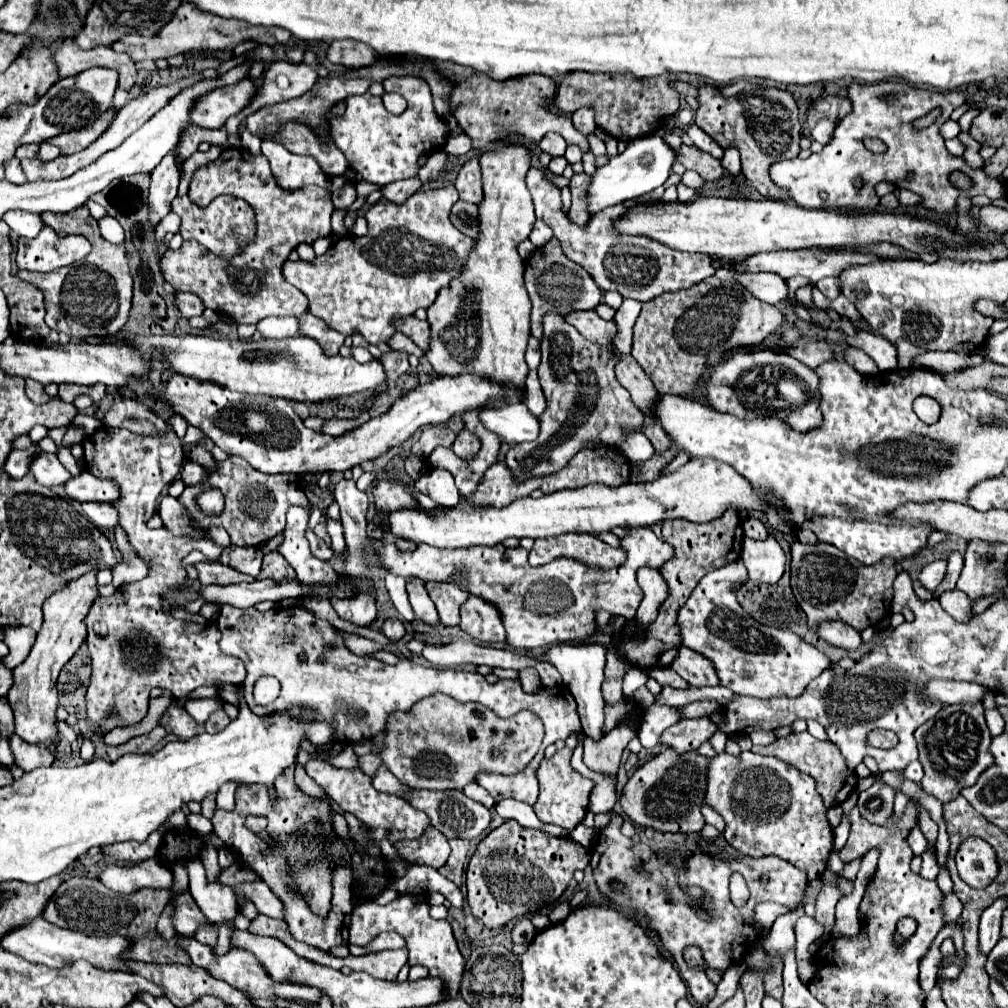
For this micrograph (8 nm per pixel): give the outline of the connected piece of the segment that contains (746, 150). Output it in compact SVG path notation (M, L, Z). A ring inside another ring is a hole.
M702 85L698 89L698 101L700 101L700 109L696 111L696 119L694 123L706 133L710 135L722 149L730 149L736 147L740 151L742 157L742 175L744 179L764 197L768 199L784 199L788 201L790 197L786 195L784 189L776 189L776 185L770 181L768 177L768 167L776 161L782 159L792 159L798 157L800 153L800 121L798 121L798 105L794 101L794 97L788 91L776 89L776 87L750 87L744 89L742 93L734 95L734 97L722 97L718 93L718 89L710 87L710 85Z

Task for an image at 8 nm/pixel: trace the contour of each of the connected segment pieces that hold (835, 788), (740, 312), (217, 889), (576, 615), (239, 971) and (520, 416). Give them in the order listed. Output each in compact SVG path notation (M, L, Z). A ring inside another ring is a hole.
M808 731L790 733L788 737L776 738L772 745L752 747L752 751L758 755L770 755L770 757L776 757L780 761L786 761L788 765L794 765L798 771L810 775L816 781L816 791L820 793L820 797L828 809L834 805L840 805L844 799L850 797L850 793L856 791L856 775L852 775L848 771L840 749L834 743L814 739Z
M716 277L704 279L688 289L680 289L674 293L662 293L652 301L642 303L640 317L634 325L634 341L632 341L632 357L656 385L656 389L672 395L690 393L698 387L698 381L706 373L712 363L720 363L726 353L738 347L756 347L760 345L772 331L776 331L784 321L784 315L778 307L758 301L756 297L748 295L744 287L738 283L722 283Z
M198 859L188 861L188 875L190 875L190 893L194 901L200 905L202 913L208 917L208 921L218 925L238 915L234 889L220 881L208 881L204 865Z
M650 527L626 529L626 535L620 537L620 547L628 553L626 563L620 569L604 571L588 569L588 565L580 565L580 561L572 559L556 559L548 565L532 567L528 563L528 551L522 547L506 549L504 545L476 545L464 549L436 549L432 545L418 545L416 551L402 553L394 543L374 543L382 567L392 575L456 583L466 593L494 603L506 627L506 643L514 649L538 649L566 641L582 641L592 635L592 627L596 627L594 613L598 609L604 609L612 616L634 619L636 607L644 597L636 583L636 571L642 565L660 567L674 553Z
M184 937L180 941L180 945L188 951L188 955L192 957L192 963L194 965L204 967L204 969L210 969L212 971L212 977L222 979L228 985L232 985L232 987L248 993L248 995L254 995L254 997L270 997L270 999L272 997L279 997L288 999L288 1001L304 1001L308 1005L316 1005L320 1001L320 997L322 997L320 989L316 989L312 985L292 985L290 981L272 981L272 977L268 977L266 969L260 965L260 961L256 961L256 957L252 957L252 953L248 953L248 951L230 949L226 955L214 957L212 947L198 943L194 937Z
M524 403L504 405L498 409L484 407L478 411L478 419L488 431L500 435L502 443L508 443L508 445L534 441L540 429L538 419L528 411Z

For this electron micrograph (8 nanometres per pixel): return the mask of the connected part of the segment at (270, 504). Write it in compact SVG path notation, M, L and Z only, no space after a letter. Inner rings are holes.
M228 457L226 461L216 463L216 471L208 467L206 471L208 471L208 477L202 483L188 485L184 489L184 493L180 495L180 503L186 507L188 513L194 513L198 511L194 499L202 491L210 487L218 487L226 497L226 507L224 507L224 513L216 517L216 521L220 523L220 527L228 531L232 545L238 545L238 547L264 545L266 541L270 541L272 537L284 531L286 511L292 505L300 505L300 507L308 505L308 499L300 489L298 475L266 475L252 469L252 465L248 465L248 461L244 461L242 457Z

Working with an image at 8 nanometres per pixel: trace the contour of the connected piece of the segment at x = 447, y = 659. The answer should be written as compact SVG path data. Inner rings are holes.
M456 641L448 645L426 645L422 650L426 661L430 661L434 667L456 667L462 663L474 663L474 665L488 665L488 667L506 667L506 669L524 669L534 667L536 661L526 659L526 655L494 649L486 645L478 645L474 641Z

